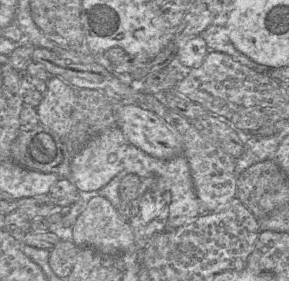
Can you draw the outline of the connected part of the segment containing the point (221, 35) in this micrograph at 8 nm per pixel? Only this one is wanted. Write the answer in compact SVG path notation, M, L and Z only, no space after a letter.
M212 23L208 26L200 36L204 39L208 51L216 51L228 54L235 61L246 64L257 72L267 73L269 69L266 66L260 65L249 57L239 52L232 44L226 28L223 25Z

